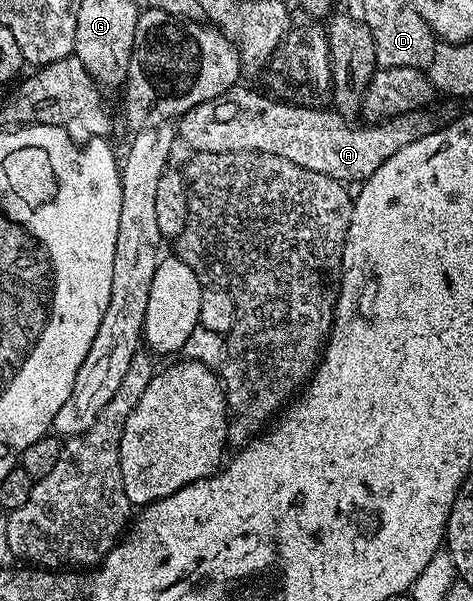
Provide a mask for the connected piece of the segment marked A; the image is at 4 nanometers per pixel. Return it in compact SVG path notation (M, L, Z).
M237 83L227 89L222 95L210 99L206 103L198 103L198 107L190 107L178 119L179 140L188 144L193 154L197 153L269 153L282 159L290 159L298 163L306 171L318 171L318 175L332 177L345 183L363 183L370 175L374 175L382 163L402 147L430 135L440 128L442 121L431 112L431 108L415 109L397 117L389 117L379 123L361 124L361 129L351 120L345 119L339 113L328 107L309 107L294 105L283 99L275 101L256 89L243 89L243 84Z

